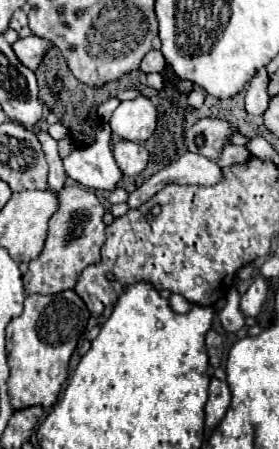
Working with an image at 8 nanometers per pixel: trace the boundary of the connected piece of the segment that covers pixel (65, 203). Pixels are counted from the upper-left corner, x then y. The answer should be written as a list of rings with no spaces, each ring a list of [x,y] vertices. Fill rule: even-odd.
[[[67,185],[57,192],[59,208],[49,220],[45,248],[39,258],[29,262],[29,272],[23,276],[25,294],[57,294],[75,286],[83,268],[99,262],[99,250],[105,242],[103,206],[97,196],[84,187]]]

